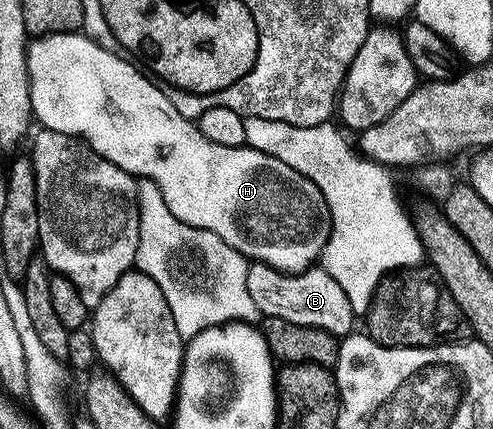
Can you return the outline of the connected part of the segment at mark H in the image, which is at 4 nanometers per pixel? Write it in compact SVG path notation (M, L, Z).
M82 33L57 34L51 37L40 37L38 40L32 41L27 52L27 63L31 73L33 118L42 129L68 134L86 142L102 158L108 158L113 164L117 164L117 168L135 175L136 179L155 184L162 183L163 193L167 195L167 202L170 203L171 208L175 214L178 214L179 218L187 219L187 222L193 224L193 228L208 230L217 236L221 236L221 240L225 240L225 244L229 244L234 250L241 252L252 263L263 263L275 270L282 271L283 274L302 274L304 270L312 269L322 259L323 248L329 237L329 218L325 213L324 191L316 186L311 179L301 176L293 168L289 168L289 164L281 164L281 160L277 160L273 156L265 156L265 152L250 148L222 147L221 144L207 140L192 119L181 116L177 112L177 108L173 108L171 94L168 91L156 85L139 67L134 66L131 62L121 60L116 54L107 51L97 42L94 42L92 38L86 37Z

